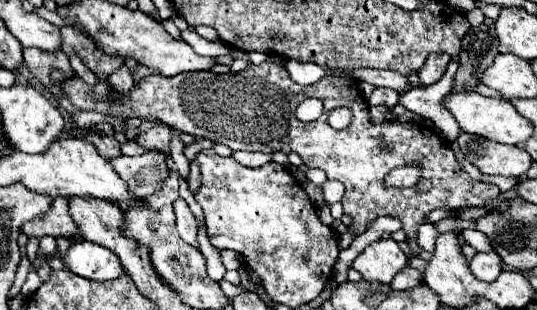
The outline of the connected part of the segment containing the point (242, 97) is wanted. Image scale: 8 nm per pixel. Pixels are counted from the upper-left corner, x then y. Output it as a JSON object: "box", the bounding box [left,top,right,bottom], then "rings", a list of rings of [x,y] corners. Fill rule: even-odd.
{"box":[54,61,500,259],"rings":[[[264,61],[262,65],[250,65],[248,69],[244,69],[240,73],[224,73],[224,75],[218,75],[212,71],[194,71],[194,73],[174,75],[174,77],[150,75],[150,77],[142,79],[140,85],[132,87],[132,91],[126,97],[126,103],[122,103],[120,107],[114,107],[114,109],[110,109],[106,105],[106,99],[108,99],[106,95],[110,95],[110,87],[106,81],[98,81],[96,87],[90,87],[80,77],[64,79],[64,75],[58,71],[54,71],[54,81],[62,83],[62,87],[66,89],[66,95],[70,99],[74,99],[74,105],[78,109],[84,109],[84,111],[98,111],[98,113],[106,113],[106,115],[114,115],[114,117],[122,117],[122,119],[144,117],[144,119],[160,121],[160,123],[170,125],[176,131],[190,133],[198,139],[204,137],[214,143],[222,143],[222,145],[230,147],[232,151],[262,151],[262,153],[296,151],[296,153],[300,153],[304,165],[322,169],[328,175],[328,179],[336,179],[336,181],[344,183],[346,195],[342,199],[342,205],[344,205],[344,213],[348,217],[352,217],[352,225],[348,227],[348,231],[354,237],[366,233],[368,227],[378,217],[394,217],[402,223],[402,231],[406,233],[406,243],[410,245],[410,251],[412,251],[410,259],[414,259],[422,253],[422,247],[418,247],[418,243],[416,243],[418,227],[422,223],[426,223],[426,217],[434,209],[458,211],[464,207],[484,207],[488,201],[496,201],[500,195],[500,189],[496,185],[474,181],[472,177],[468,177],[468,173],[458,165],[458,161],[450,149],[450,143],[444,137],[440,137],[436,131],[432,131],[428,127],[418,127],[420,123],[398,123],[398,121],[384,121],[380,125],[372,123],[370,107],[368,107],[364,95],[360,95],[360,91],[356,89],[356,81],[352,81],[352,79],[324,77],[314,85],[302,87],[290,79],[288,71],[282,65],[272,63],[272,61]],[[302,97],[322,99],[324,113],[320,115],[318,121],[302,123],[296,119],[294,111],[302,103]],[[338,107],[348,107],[352,111],[352,121],[342,131],[336,131],[328,125],[328,113]],[[412,163],[422,167],[422,179],[414,187],[386,187],[384,185],[384,177],[392,169],[406,167]]]}

